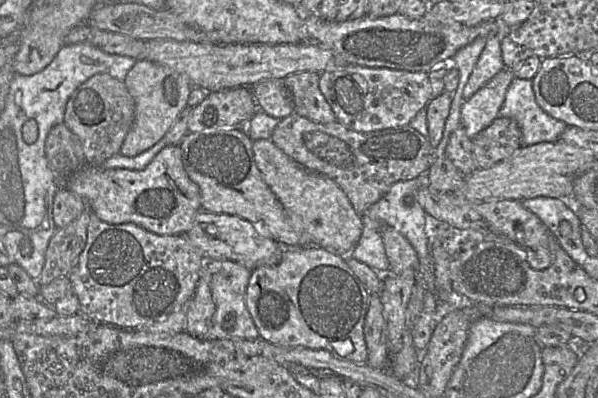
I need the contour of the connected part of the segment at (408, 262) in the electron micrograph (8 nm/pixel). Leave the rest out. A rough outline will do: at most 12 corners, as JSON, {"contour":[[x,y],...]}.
{"contour":[[390,226],[381,234],[389,273],[417,270],[410,242]]}

